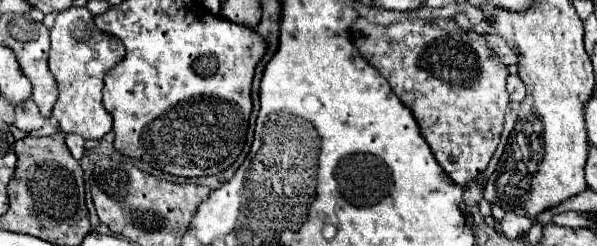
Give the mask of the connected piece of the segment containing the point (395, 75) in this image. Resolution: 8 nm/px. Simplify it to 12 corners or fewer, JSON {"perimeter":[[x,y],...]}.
{"perimeter":[[449,19],[355,43],[463,189],[505,125],[507,65]]}

